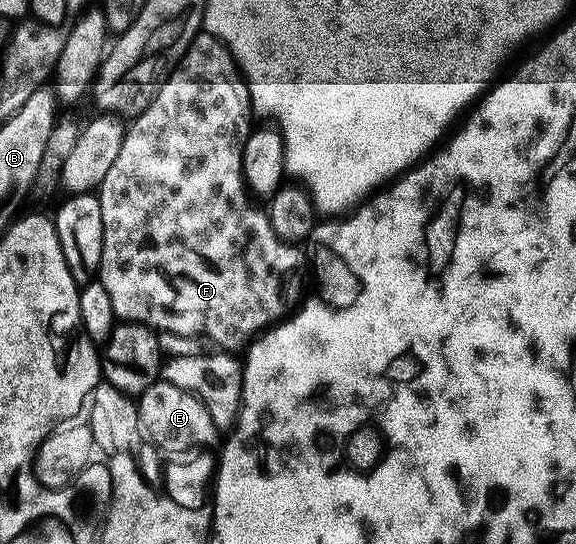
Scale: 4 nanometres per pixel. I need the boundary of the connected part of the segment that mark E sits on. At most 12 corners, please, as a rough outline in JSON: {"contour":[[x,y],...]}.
{"contour":[[165,379],[140,393],[146,437],[171,456],[219,430],[196,396]]}

